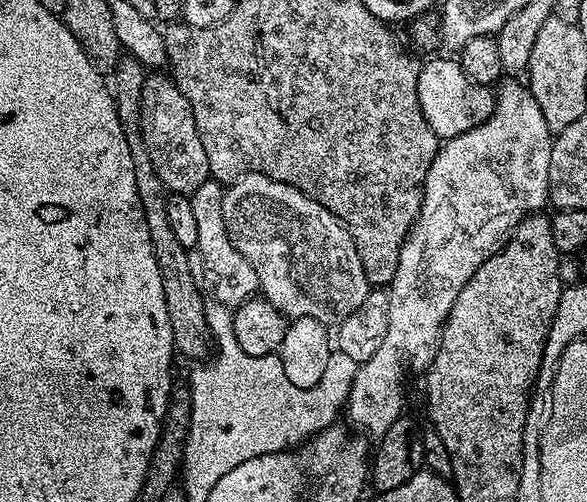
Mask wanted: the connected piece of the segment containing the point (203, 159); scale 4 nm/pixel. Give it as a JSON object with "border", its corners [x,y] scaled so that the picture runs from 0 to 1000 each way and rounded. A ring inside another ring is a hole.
{"border":[[[249,147],[242,169],[240,265],[244,289],[284,382],[325,392],[339,369],[358,357],[353,307],[334,255],[332,227],[319,193],[286,147]]]}

